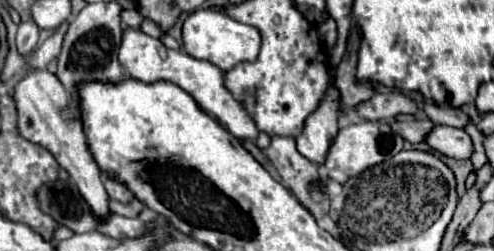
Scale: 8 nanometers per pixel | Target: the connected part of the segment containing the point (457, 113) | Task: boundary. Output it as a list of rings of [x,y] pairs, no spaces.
[[[423,102],[421,104],[423,114],[435,122],[435,124],[445,124],[445,126],[455,126],[455,128],[463,128],[469,118],[459,110],[459,108],[449,108],[449,106],[437,106],[437,104],[429,104]]]

